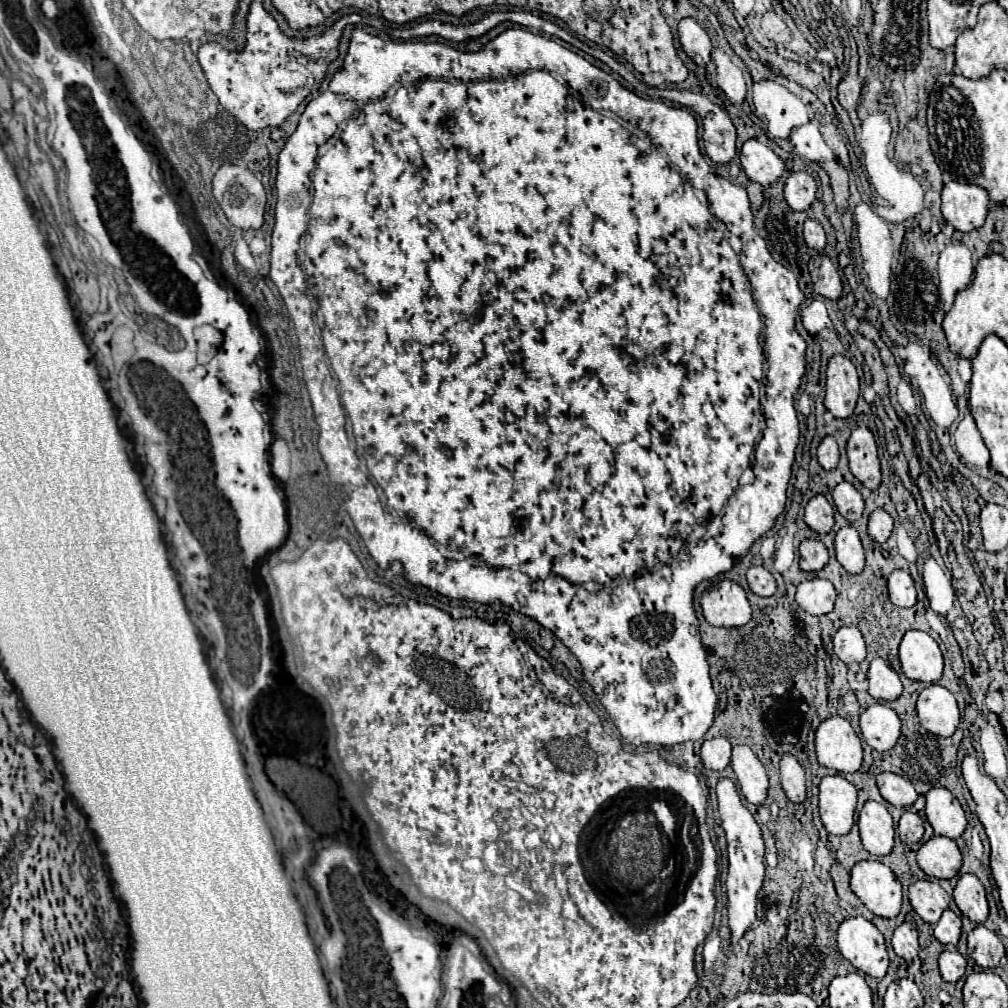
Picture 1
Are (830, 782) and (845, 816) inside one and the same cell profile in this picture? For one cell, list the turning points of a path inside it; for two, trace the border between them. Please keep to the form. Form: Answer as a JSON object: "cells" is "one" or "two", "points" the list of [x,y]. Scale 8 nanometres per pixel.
{"cells":"one","points":[[839,799]]}

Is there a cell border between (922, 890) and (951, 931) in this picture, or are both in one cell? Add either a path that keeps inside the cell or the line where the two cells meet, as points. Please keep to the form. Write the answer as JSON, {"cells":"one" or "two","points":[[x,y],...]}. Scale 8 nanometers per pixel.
{"cells":"two","points":[[934,924],[937,923],[937,921],[939,921],[941,915],[943,914],[943,911],[949,908]]}

